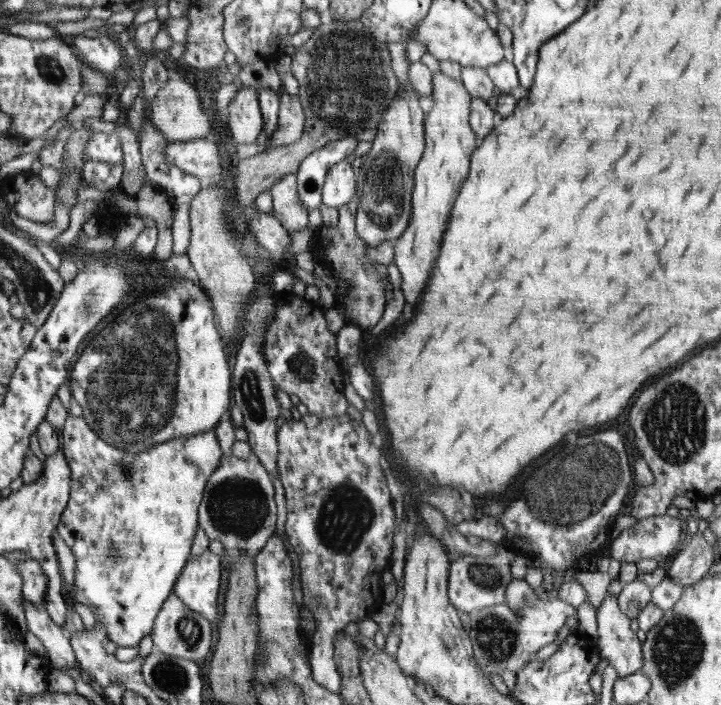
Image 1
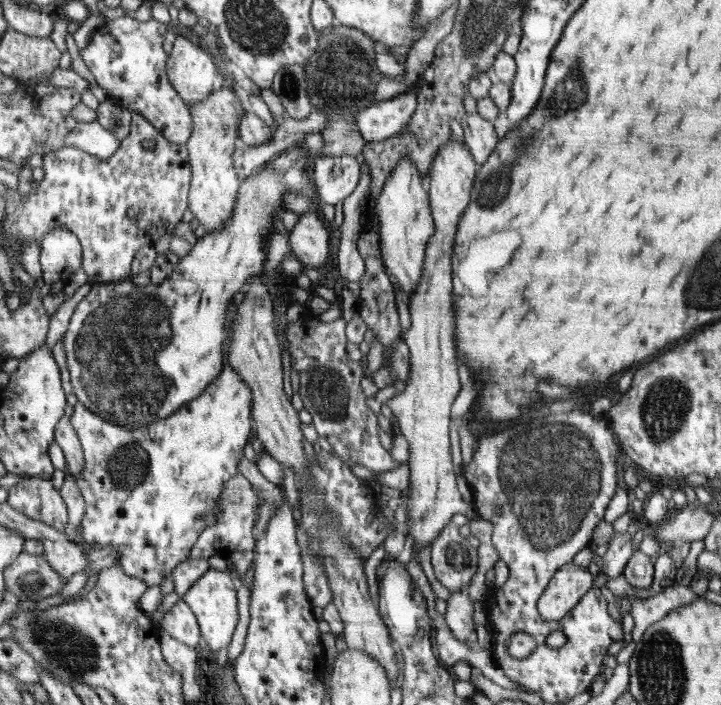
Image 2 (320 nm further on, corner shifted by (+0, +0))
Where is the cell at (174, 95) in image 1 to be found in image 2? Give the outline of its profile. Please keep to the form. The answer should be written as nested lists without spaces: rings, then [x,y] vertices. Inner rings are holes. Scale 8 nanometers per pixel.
[[[176,34],[166,72],[170,84],[173,84],[178,96],[185,100],[188,108],[216,90],[216,64],[212,56],[182,35]]]

